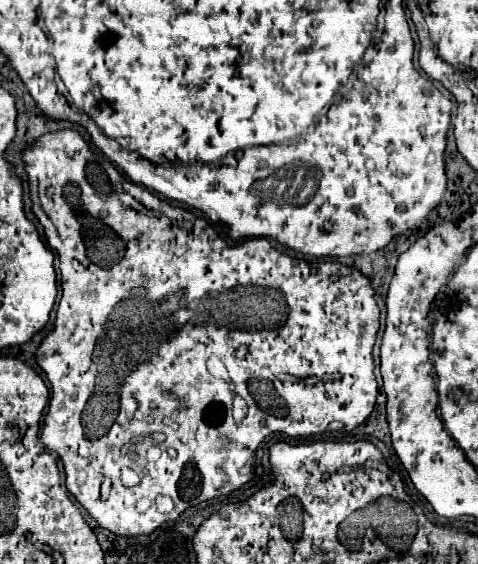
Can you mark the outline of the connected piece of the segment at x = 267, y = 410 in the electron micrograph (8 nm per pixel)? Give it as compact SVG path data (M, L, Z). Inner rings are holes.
M73 129L45 133L45 135L37 137L33 143L23 147L21 161L25 163L25 173L27 173L27 181L29 181L31 211L35 213L37 221L43 225L45 239L47 239L49 247L57 249L57 255L61 259L61 289L63 289L63 293L61 293L61 301L57 307L55 325L53 325L53 331L49 331L45 335L45 339L41 341L41 345L35 353L39 367L45 371L45 375L51 383L51 403L49 403L49 411L45 415L45 423L43 423L45 427L41 431L41 441L53 453L57 453L61 457L65 477L67 477L65 479L67 489L71 493L75 493L75 499L97 521L99 527L103 527L105 531L119 535L119 537L151 535L161 525L179 519L179 515L185 509L201 505L213 497L229 495L229 493L241 489L247 481L251 481L253 471L255 471L255 451L265 437L275 435L275 433L283 433L287 437L294 438L323 435L327 432L331 421L341 421L341 423L345 423L345 427L349 431L353 431L357 425L367 421L367 417L373 411L377 393L379 393L375 373L373 373L373 369L375 369L373 345L375 345L377 331L379 331L379 307L375 303L375 289L371 287L369 277L365 277L357 267L343 265L337 261L327 261L327 263L319 263L319 267L313 267L311 263L307 263L295 255L277 251L263 237L249 239L249 241L243 241L237 245L229 245L227 241L223 241L219 237L219 233L215 231L215 227L207 219L197 217L195 213L191 213L179 205L173 205L167 199L153 195L145 187L139 187L137 183L131 183L125 175L121 175L115 169L113 163L99 157L89 147L85 137ZM69 183L71 183L71 187L67 191L65 187ZM123 303L127 309L131 307L131 311L137 309L137 313L139 313L139 309L143 309L147 305L147 309L151 309L151 313L153 313L151 321L141 321L141 327L137 333L133 333L133 331L113 333L115 329L119 331L119 327L107 327L107 323L115 323L113 311L117 309L117 305L123 305ZM291 309L293 309L293 327L285 327ZM327 375L329 375L329 391L319 387L321 383L315 383L313 385L315 393L313 393L313 387L303 383L303 379L307 379L307 377L325 379ZM163 391L173 391L175 397L179 399L179 407L175 407L175 411L171 411L171 415L167 415L169 423L173 423L173 425L179 423L177 425L179 433L157 433L157 429L161 429L161 425L163 425L163 421L159 419L159 413L163 413L163 411L159 411L159 403L163 403L163 399L173 399L173 397L163 395ZM233 395L241 395L247 403L249 413L241 425L237 425L231 415ZM313 395L315 395L315 399L329 397L329 401L313 401L311 399ZM169 449L175 451L175 457L169 455ZM123 465L129 465L129 469L133 469L139 475L137 485L133 485L133 487L123 485L123 481L121 481L121 467Z

